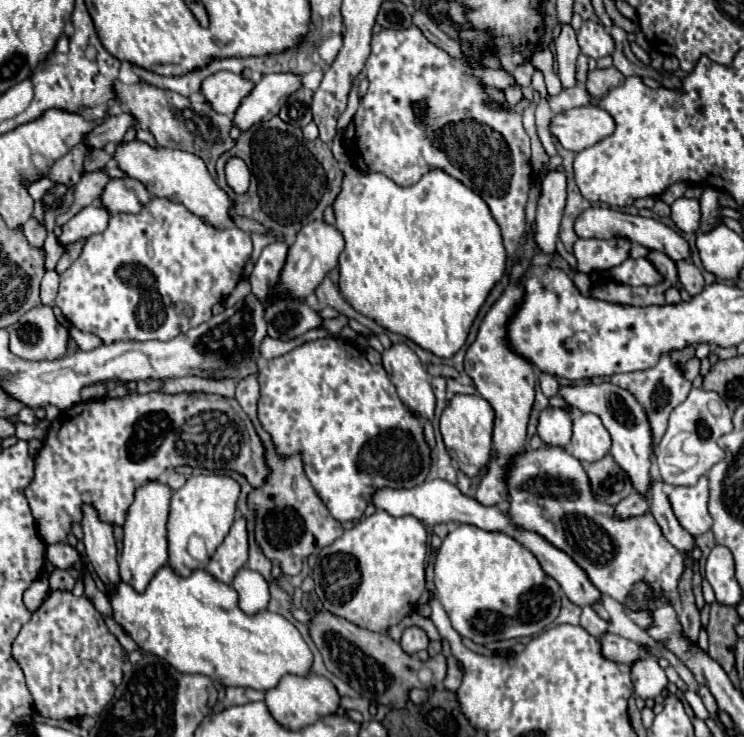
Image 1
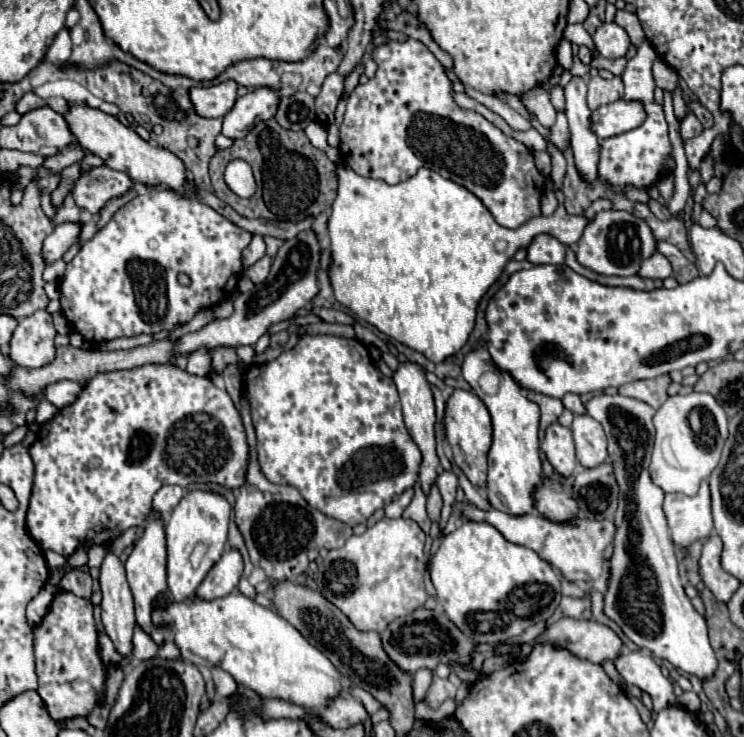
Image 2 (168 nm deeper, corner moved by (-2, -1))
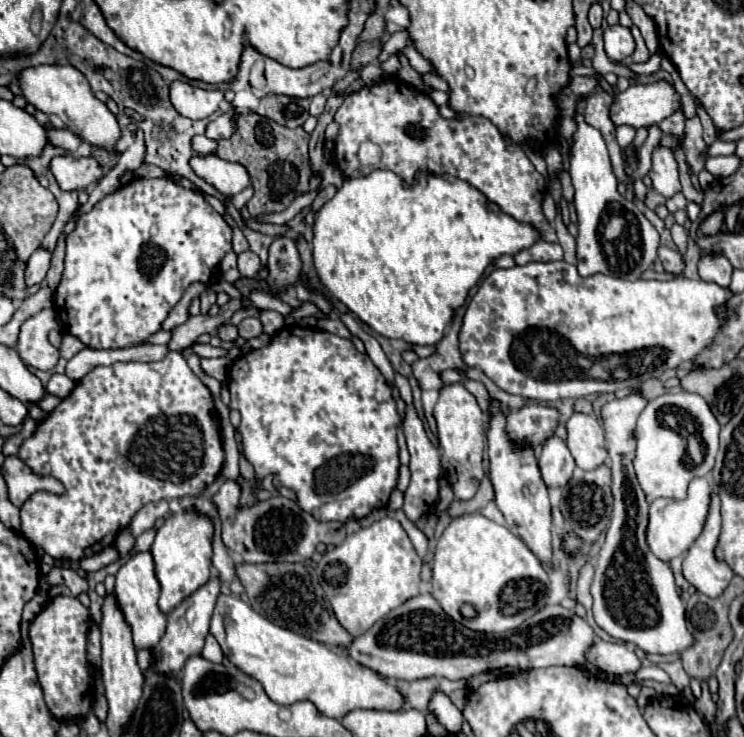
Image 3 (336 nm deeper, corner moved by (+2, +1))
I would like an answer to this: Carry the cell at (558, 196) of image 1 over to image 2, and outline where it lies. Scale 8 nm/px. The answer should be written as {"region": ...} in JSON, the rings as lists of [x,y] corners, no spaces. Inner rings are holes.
{"region":[[[538,234],[528,246],[528,260],[532,264],[562,264],[566,248],[550,234]]]}

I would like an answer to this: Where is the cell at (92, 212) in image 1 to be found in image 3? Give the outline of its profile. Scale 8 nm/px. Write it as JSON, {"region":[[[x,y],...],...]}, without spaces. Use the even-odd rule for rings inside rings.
{"region":[[[38,248],[30,260],[28,260],[28,266],[26,266],[26,288],[34,286],[34,284],[40,284],[44,278],[46,278],[46,272],[50,268],[50,252],[44,250],[44,248]]]}

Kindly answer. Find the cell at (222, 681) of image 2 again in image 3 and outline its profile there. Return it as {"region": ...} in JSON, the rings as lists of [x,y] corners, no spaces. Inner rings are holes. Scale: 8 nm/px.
{"region":[[[206,636],[206,644],[204,644],[204,650],[202,650],[202,656],[210,662],[222,662],[222,650],[218,648],[218,642],[214,640],[214,636]]]}

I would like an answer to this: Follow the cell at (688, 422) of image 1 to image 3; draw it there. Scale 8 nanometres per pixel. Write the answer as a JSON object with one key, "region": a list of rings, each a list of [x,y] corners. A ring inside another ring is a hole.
{"region":[[[666,392],[650,400],[636,424],[634,470],[646,502],[656,498],[684,498],[692,478],[708,476],[718,452],[720,424],[706,400],[690,392]]]}

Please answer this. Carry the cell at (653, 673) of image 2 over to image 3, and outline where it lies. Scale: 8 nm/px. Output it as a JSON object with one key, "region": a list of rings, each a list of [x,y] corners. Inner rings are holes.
{"region":[[[594,640],[590,652],[586,652],[586,664],[592,664],[606,674],[634,674],[640,668],[640,658],[624,644]]]}

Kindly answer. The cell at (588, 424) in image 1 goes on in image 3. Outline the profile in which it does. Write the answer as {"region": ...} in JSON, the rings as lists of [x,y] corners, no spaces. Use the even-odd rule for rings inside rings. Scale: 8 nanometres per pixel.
{"region":[[[572,414],[566,422],[568,428],[568,450],[572,452],[578,468],[590,470],[598,468],[606,462],[606,442],[604,428],[600,426],[594,414]]]}

